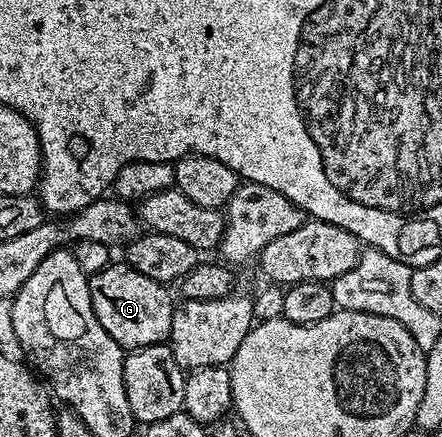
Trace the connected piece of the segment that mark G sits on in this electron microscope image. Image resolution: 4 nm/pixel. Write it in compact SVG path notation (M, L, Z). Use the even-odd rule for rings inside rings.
M107 264L105 269L88 277L92 311L96 319L100 319L100 327L104 327L104 331L126 351L163 344L170 336L176 308L176 301L166 290L169 288L161 281L148 279L148 275L140 275L140 271L128 264L114 264Z

